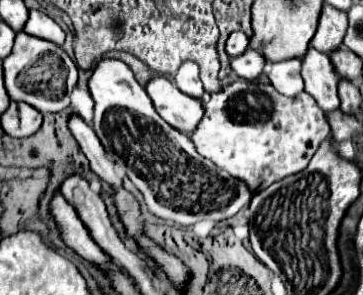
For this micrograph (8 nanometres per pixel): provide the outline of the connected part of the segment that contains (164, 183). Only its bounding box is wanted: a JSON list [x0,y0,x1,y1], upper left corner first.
[88,60,254,226]

